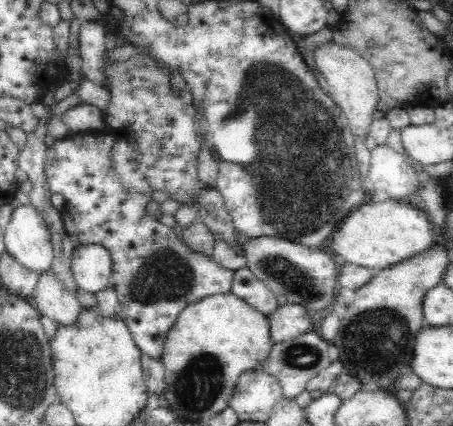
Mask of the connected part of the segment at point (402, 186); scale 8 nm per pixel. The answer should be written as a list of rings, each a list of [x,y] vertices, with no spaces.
[[[376,146],[371,151],[371,166],[362,185],[368,195],[382,189],[396,202],[418,202],[418,172],[390,146]]]

